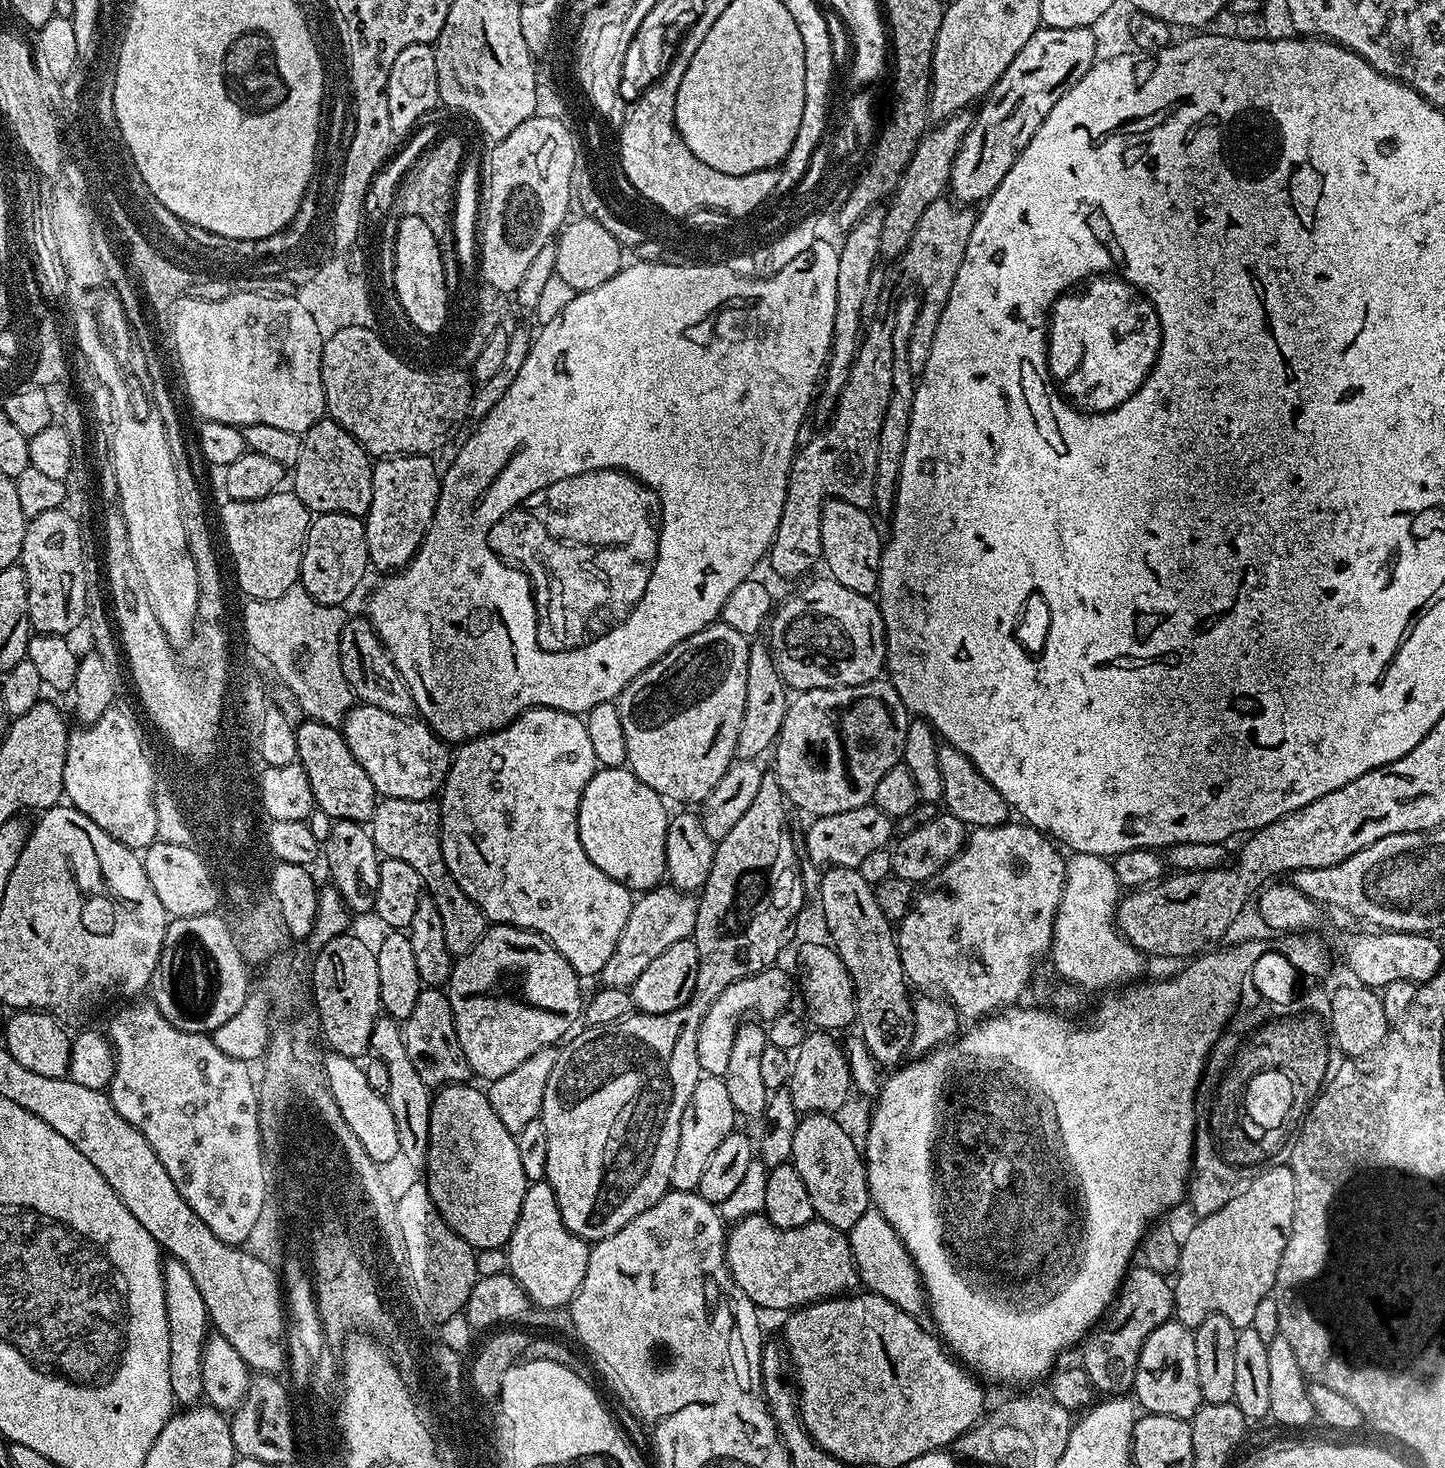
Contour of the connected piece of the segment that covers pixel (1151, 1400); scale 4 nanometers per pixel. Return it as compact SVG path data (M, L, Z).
M1173 1318L1157 1328L1146 1338L1136 1363L1136 1377L1132 1388L1137 1405L1154 1416L1173 1416L1191 1421L1193 1414L1202 1407L1198 1386L1198 1358L1194 1358L1195 1335L1179 1320Z

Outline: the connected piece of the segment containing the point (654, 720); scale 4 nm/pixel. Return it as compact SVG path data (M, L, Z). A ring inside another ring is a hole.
M713 622L682 642L672 644L661 660L642 670L642 674L635 676L621 690L618 707L622 734L626 734L627 767L660 796L669 801L681 800L684 806L699 805L708 797L710 790L718 786L722 774L726 774L728 767L734 763L744 710L748 707L746 682L749 647L749 641L738 630L723 622Z

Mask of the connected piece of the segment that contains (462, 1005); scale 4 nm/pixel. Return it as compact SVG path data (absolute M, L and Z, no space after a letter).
M492 924L488 931L484 933L484 937L482 937L465 956L459 957L459 959L453 963L452 974L449 976L446 985L448 1001L452 1007L454 1026L458 1034L458 1042L462 1046L462 1054L466 1054L466 1062L468 1063L469 1069L471 1069L475 1075L477 1072L478 1075L485 1076L485 1081L491 1082L502 1078L506 1074L510 1074L510 1070L522 1066L522 1062L526 1062L526 1058L530 1058L538 1050L559 1045L559 1040L562 1039L576 1023L581 1023L586 996L585 993L580 993L580 984L582 984L582 977L576 973L571 962L567 960L549 940L545 940L544 937L539 936L538 933L531 932L525 928L515 928L512 924Z

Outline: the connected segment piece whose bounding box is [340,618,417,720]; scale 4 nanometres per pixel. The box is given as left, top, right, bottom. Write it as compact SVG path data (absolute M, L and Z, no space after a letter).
M345 619L344 629L340 631L340 661L342 674L352 690L353 697L359 703L378 706L378 710L386 710L386 714L394 714L403 720L417 715L414 698L400 672L394 666L394 662L389 658L384 643L372 629L371 620Z

